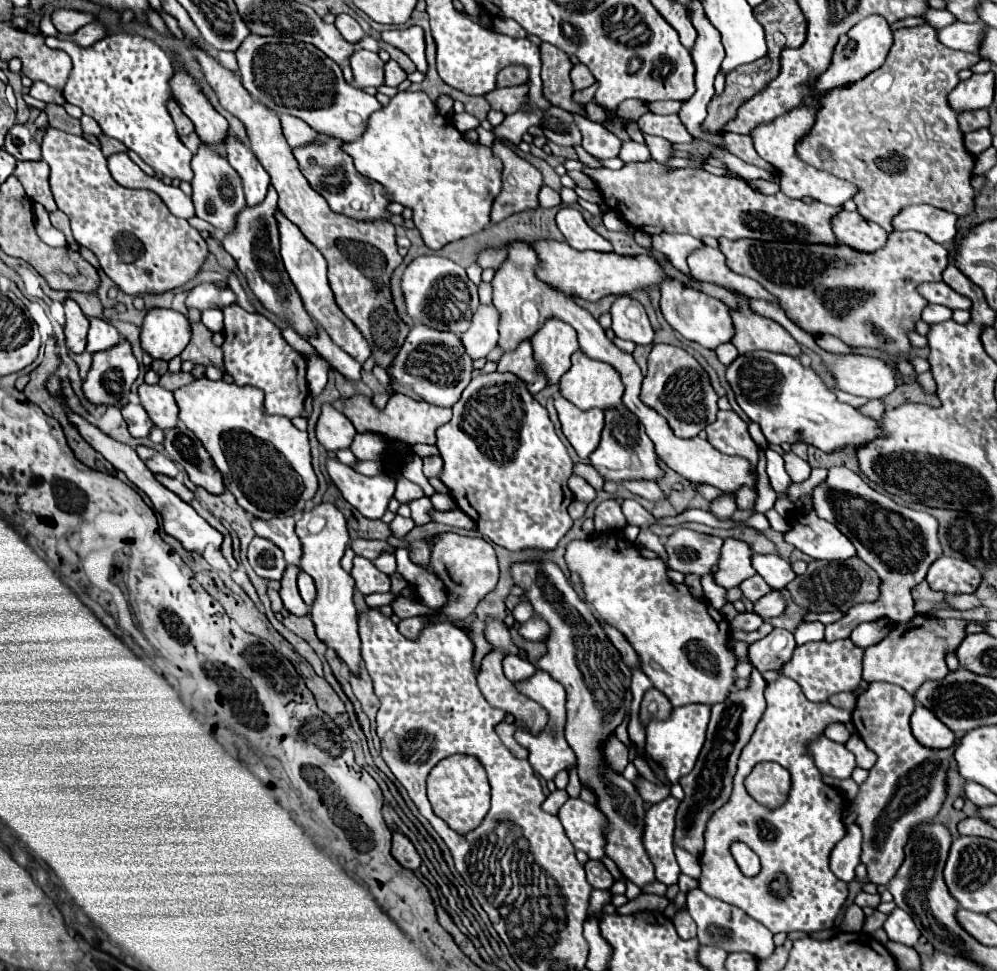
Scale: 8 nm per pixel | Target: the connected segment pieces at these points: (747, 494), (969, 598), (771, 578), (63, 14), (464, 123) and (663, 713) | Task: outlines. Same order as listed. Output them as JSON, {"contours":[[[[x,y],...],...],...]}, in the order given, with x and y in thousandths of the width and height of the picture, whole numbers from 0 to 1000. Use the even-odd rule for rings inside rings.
{"contours":[[[[745,502],[739,504],[739,522],[757,528],[757,516],[759,516],[759,502]]],[[[948,611],[948,617],[946,621],[950,621],[952,625],[956,627],[976,627],[980,623],[984,623],[984,619],[978,615],[978,613],[966,613],[966,615],[950,615]]],[[[755,572],[755,584],[775,607],[787,607],[797,596],[793,580],[781,572]]],[[[59,9],[53,13],[53,26],[61,32],[61,34],[73,34],[77,32],[79,28],[91,24],[93,18],[91,15],[85,15],[85,13],[75,13],[75,11],[69,11],[69,9]]],[[[467,115],[456,117],[453,127],[462,136],[476,133],[481,129],[481,125],[478,122]]],[[[652,709],[645,716],[643,728],[641,728],[641,743],[645,749],[651,747],[651,743],[667,743],[673,736],[675,726],[669,722],[665,714],[661,714],[658,709]]]]}

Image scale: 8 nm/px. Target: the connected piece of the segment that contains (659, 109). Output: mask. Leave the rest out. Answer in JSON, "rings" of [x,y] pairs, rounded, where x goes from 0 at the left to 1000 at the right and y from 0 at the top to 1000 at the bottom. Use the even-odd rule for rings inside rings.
{"rings":[[[657,104],[651,106],[651,114],[659,116],[659,118],[673,118],[679,116],[685,110],[685,104]]]}

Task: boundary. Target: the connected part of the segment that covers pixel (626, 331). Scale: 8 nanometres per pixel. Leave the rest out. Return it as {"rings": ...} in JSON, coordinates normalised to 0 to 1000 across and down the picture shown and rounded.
{"rings":[[[631,304],[619,306],[619,310],[611,318],[615,326],[613,339],[621,349],[635,351],[639,355],[649,355],[655,353],[655,339],[651,335],[649,322],[645,314]]]}

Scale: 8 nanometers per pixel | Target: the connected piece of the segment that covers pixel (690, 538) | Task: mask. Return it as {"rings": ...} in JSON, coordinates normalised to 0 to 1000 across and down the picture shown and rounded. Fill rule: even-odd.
{"rings":[[[679,545],[667,559],[671,584],[683,590],[709,592],[721,578],[725,555],[717,551],[699,549],[693,545]]]}

